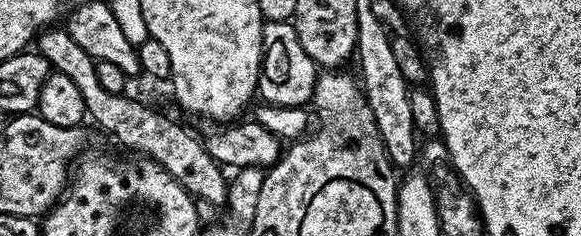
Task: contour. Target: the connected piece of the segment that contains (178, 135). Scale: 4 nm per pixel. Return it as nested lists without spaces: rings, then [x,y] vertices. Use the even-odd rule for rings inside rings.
[[[54,26],[37,35],[37,53],[44,56],[50,63],[51,67],[60,74],[68,76],[70,80],[75,81],[76,88],[80,89],[80,94],[84,99],[86,113],[89,119],[93,120],[106,132],[112,134],[122,145],[132,149],[129,151],[138,153],[139,155],[150,157],[154,162],[158,162],[177,182],[185,188],[195,199],[204,199],[216,206],[222,207],[229,201],[229,185],[227,178],[225,179],[223,169],[218,162],[206,150],[203,141],[198,137],[194,138],[182,125],[176,121],[156,112],[146,104],[142,104],[138,100],[128,98],[126,94],[112,94],[106,92],[97,78],[96,62],[92,59],[74,40],[72,40],[69,31]]]

